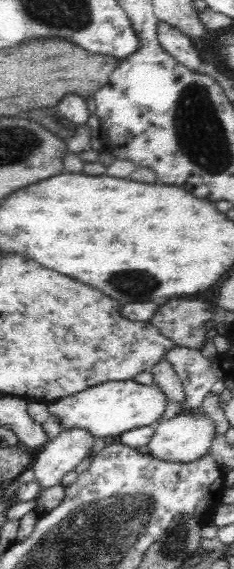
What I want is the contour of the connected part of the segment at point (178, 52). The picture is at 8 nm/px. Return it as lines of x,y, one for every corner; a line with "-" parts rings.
158,21
156,25
157,38
164,51
175,57
182,65
195,71
200,65
201,59
198,53
199,47
192,44
190,37
184,35
177,27

